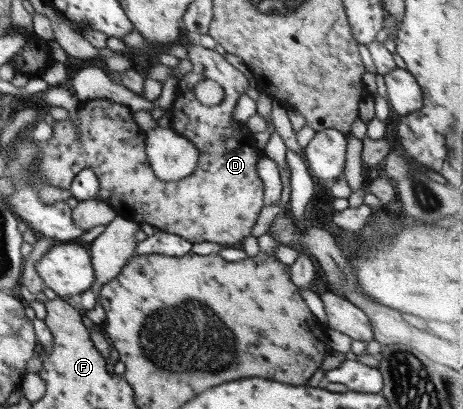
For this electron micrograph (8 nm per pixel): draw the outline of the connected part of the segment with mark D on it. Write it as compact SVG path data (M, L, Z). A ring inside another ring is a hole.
M198 42L192 46L188 45L187 50L192 70L179 80L176 98L170 110L173 129L192 141L198 149L200 156L196 170L192 174L172 182L160 180L148 163L146 135L134 121L133 112L127 105L106 98L82 101L76 110L75 118L68 117L67 120L55 121L52 137L42 142L36 140L38 156L34 162L34 171L42 175L46 185L70 189L72 180L82 169L92 169L100 183L100 192L96 194L96 200L108 203L119 217L128 218L140 225L149 223L163 232L183 237L195 246L200 246L202 242L212 242L228 247L242 242L246 236L251 235L252 228L265 206L264 184L256 167L264 150L258 148L254 135L248 132L248 128L244 128L248 123L238 125L232 120L238 98L255 83L247 79L224 58L224 55L215 50L206 49ZM204 79L212 79L222 86L224 90L222 103L208 107L196 99L194 86Z

